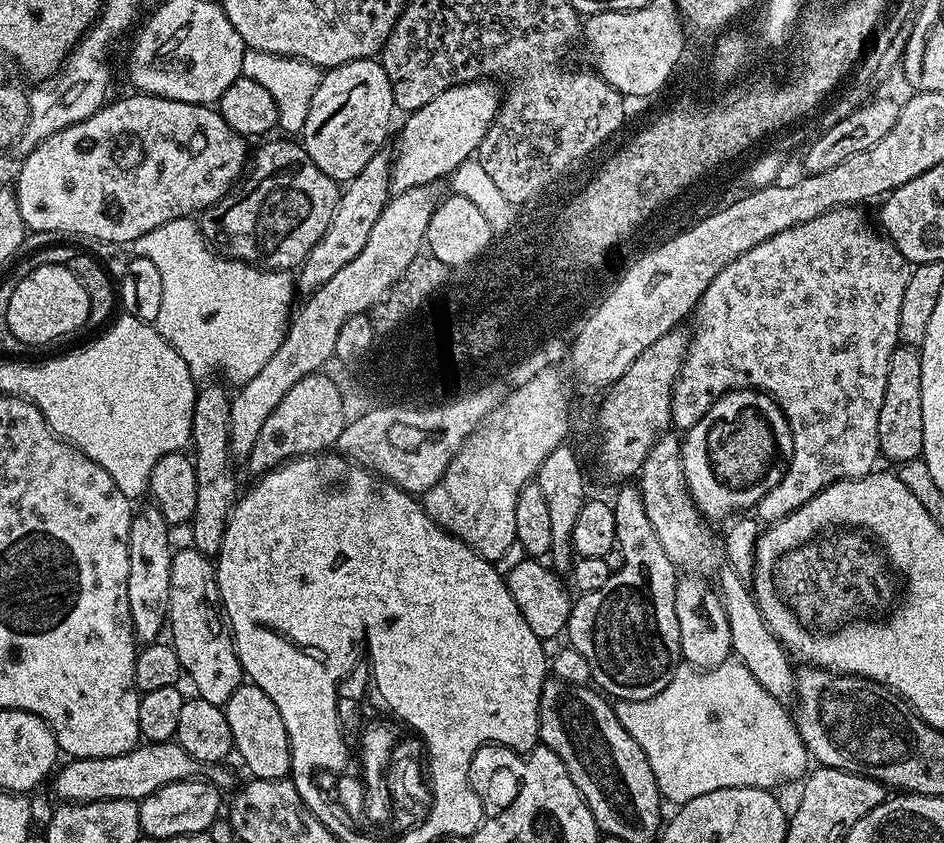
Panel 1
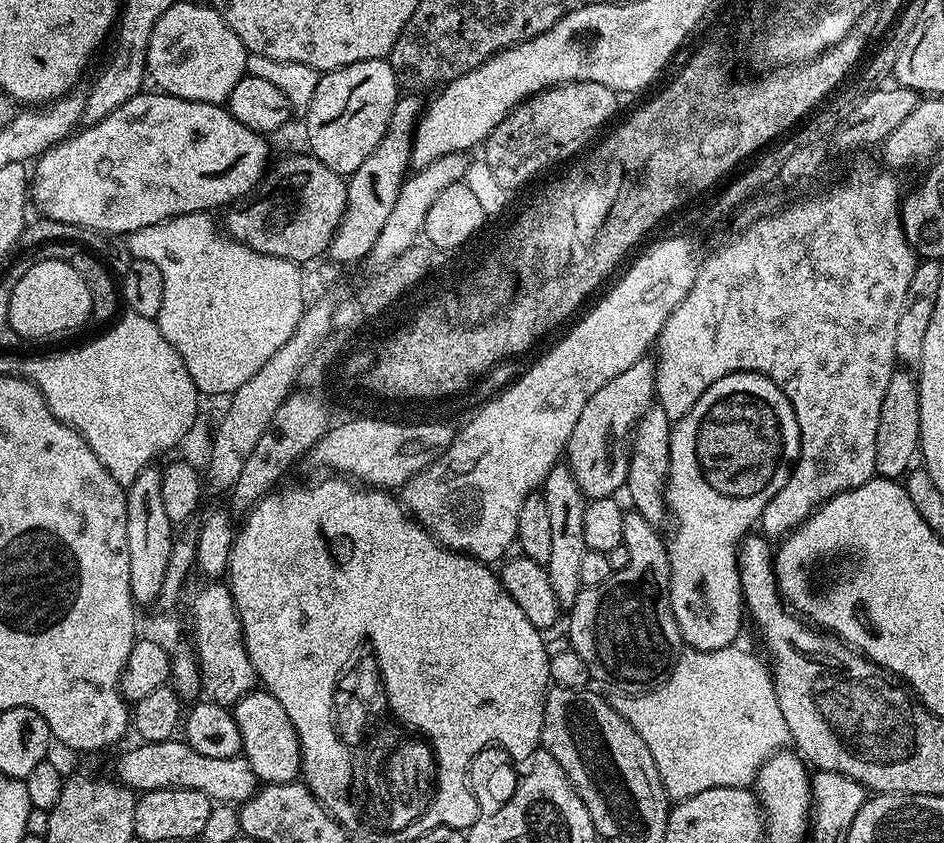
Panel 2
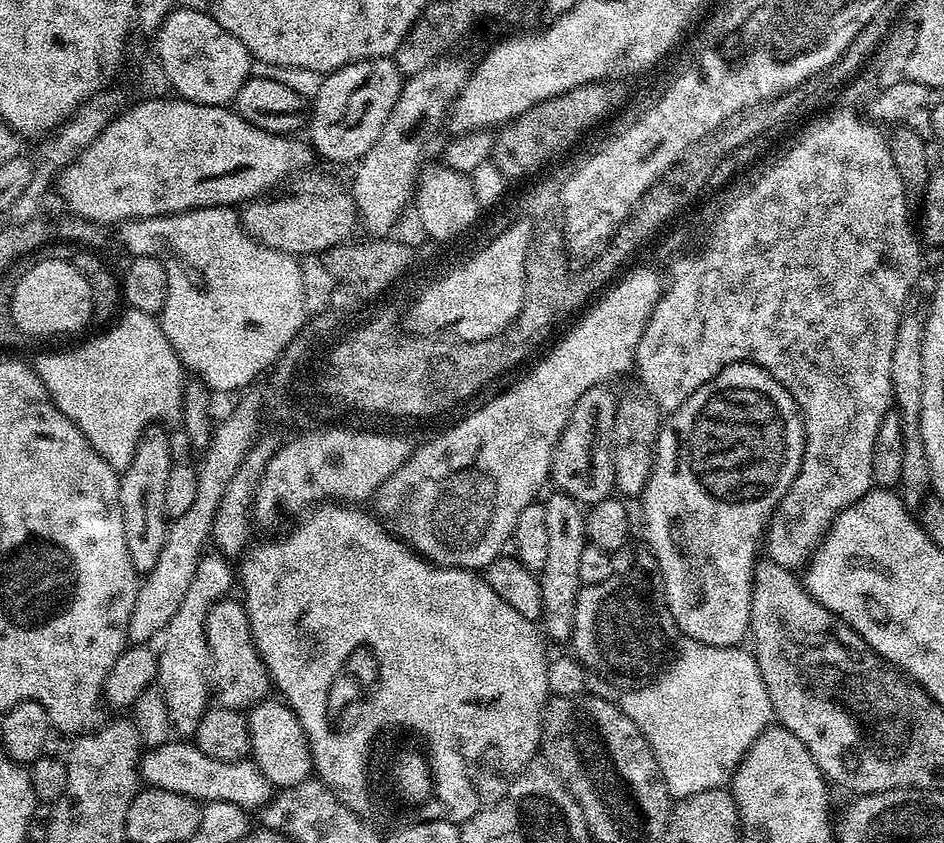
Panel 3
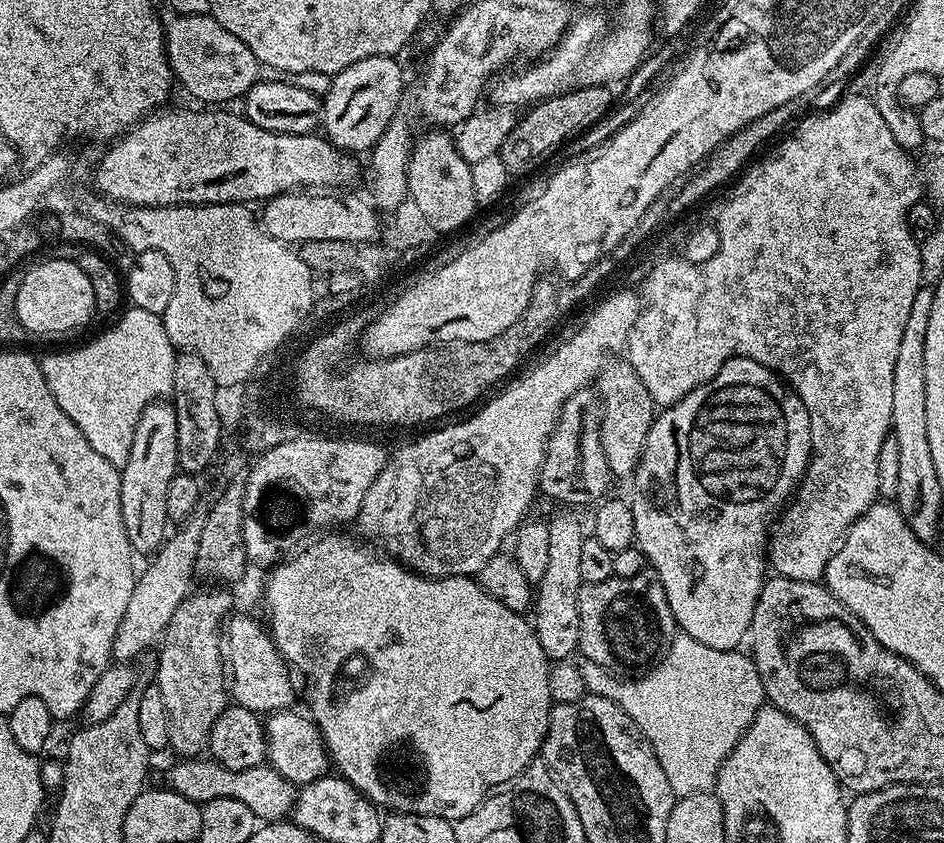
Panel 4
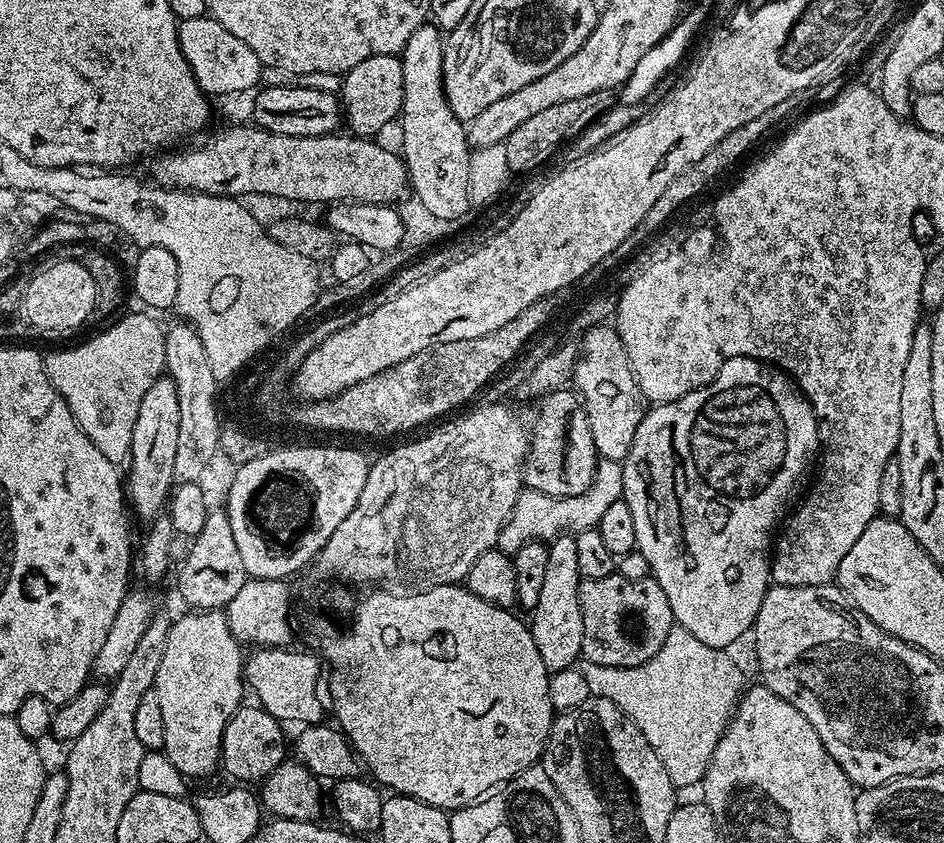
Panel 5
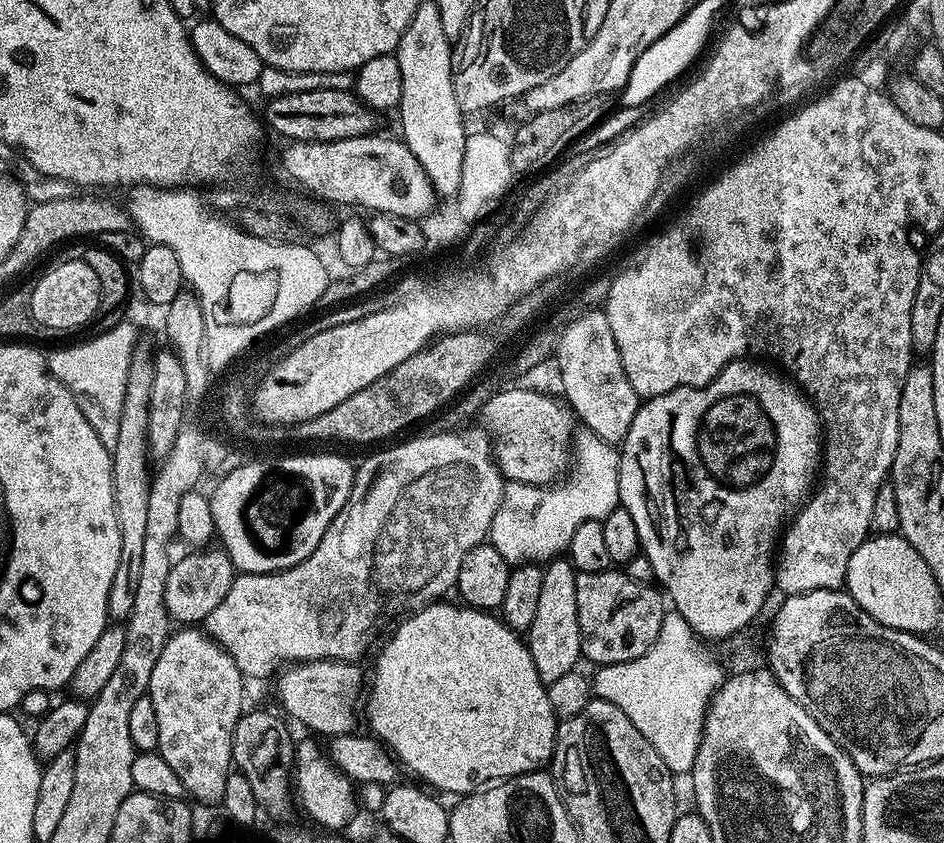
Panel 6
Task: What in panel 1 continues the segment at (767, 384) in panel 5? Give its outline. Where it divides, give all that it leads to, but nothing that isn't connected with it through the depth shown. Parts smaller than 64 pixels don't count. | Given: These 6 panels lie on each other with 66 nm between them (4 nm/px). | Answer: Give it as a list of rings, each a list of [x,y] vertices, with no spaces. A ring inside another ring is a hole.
[[[735,388],[733,392],[723,392],[715,397],[712,405],[683,433],[680,445],[684,477],[696,509],[703,514],[705,520],[715,522],[727,521],[729,518],[755,509],[760,501],[788,470],[788,457],[792,454],[792,431],[788,419],[782,409],[766,392],[758,392],[755,388]],[[688,574],[676,586],[680,655],[685,665],[701,670],[718,666],[733,655],[730,622],[726,622],[724,602],[719,591],[713,585],[711,588],[704,580],[703,575]]]

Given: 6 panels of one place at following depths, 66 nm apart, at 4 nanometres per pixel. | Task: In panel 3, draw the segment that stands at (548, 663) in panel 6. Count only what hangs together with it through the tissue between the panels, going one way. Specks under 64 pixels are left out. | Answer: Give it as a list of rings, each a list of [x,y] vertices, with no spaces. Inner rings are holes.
[[[553,491],[551,495],[549,500],[543,501],[548,527],[548,556],[546,566],[538,573],[542,590],[542,632],[549,641],[568,642],[572,639],[576,599],[582,587],[578,566],[581,565],[582,552],[586,545],[584,531],[586,512],[579,500],[570,498],[564,492]]]

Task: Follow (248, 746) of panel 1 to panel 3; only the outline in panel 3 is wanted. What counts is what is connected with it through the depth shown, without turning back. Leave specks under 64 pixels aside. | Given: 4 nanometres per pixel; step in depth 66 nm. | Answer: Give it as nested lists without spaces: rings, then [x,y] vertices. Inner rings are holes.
[[[269,698],[247,709],[248,729],[252,743],[251,759],[266,774],[273,789],[298,786],[313,775],[312,751],[298,718],[280,698]]]

